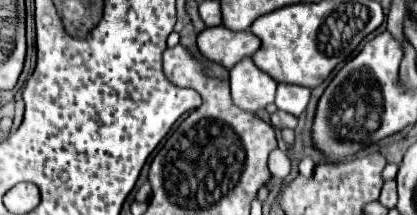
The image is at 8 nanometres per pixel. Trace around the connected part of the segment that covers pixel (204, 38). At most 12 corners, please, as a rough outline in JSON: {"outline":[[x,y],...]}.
{"outline":[[205,28],[197,46],[229,70],[253,56],[261,42],[249,30]]}

